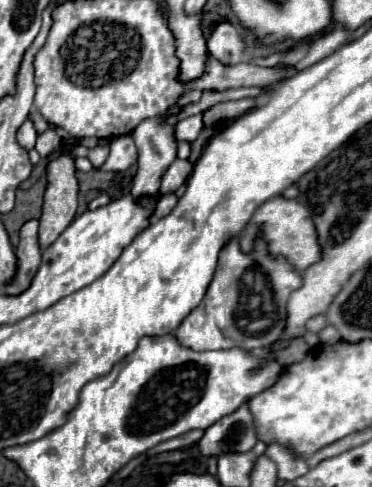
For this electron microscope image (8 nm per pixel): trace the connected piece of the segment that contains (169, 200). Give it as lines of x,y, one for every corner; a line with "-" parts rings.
168,194
168,196
162,196
158,202
156,202
156,210
154,210
154,220
160,220
164,218
166,214
172,212
172,208
176,206
176,196
174,194

